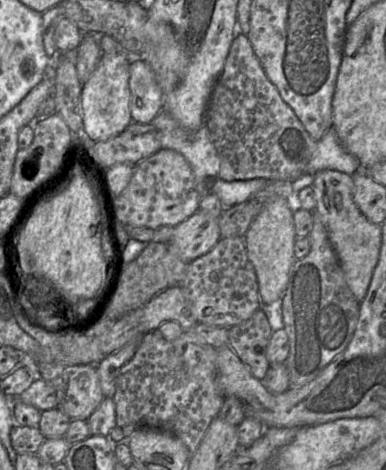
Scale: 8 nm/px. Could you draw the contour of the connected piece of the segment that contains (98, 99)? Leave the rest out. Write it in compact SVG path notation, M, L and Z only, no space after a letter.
M125 52L102 54L101 59L81 93L83 137L106 141L123 132L133 121L130 113L129 57Z

